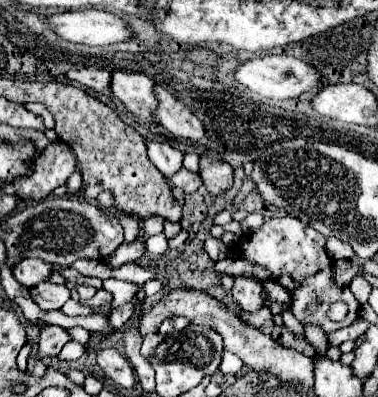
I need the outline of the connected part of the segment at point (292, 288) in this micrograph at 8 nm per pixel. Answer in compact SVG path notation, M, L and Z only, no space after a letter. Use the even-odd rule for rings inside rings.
M274 217L266 221L256 233L246 235L238 245L238 257L246 259L254 265L260 265L268 269L270 281L282 285L290 297L292 297L292 313L302 325L318 325L324 333L338 331L342 327L348 327L356 319L356 311L360 309L360 301L352 295L348 285L338 285L334 279L334 261L326 253L326 237L318 233L312 227L304 227L296 217ZM314 299L322 299L322 307L314 315L306 315L306 305ZM342 301L348 305L348 315L344 321L332 321L328 317L328 309L332 303Z

